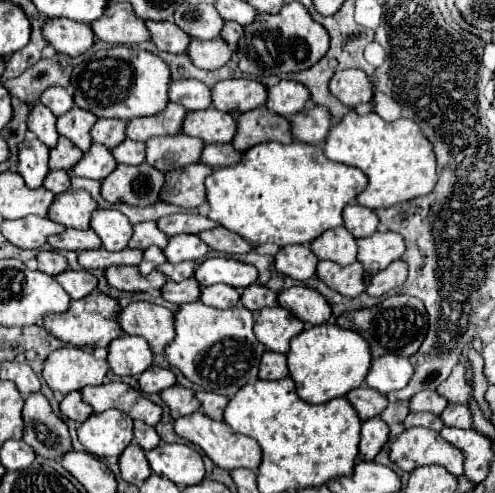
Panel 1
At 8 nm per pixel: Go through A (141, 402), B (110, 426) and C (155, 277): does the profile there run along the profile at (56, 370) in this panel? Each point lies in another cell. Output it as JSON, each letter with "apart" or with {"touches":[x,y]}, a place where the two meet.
{"A":{"touches":[91,384]},"B":"apart","C":"apart"}

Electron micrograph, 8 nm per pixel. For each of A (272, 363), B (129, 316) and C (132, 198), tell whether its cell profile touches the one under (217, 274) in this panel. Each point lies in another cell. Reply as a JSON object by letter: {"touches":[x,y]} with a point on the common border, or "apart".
{"A":"apart","B":"apart","C":"apart"}

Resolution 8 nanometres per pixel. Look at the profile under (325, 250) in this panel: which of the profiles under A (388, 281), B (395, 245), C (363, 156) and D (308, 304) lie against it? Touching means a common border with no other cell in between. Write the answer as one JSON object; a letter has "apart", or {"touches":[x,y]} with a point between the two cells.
{"A":"apart","B":{"touches":[357,250]},"C":"apart","D":"apart"}

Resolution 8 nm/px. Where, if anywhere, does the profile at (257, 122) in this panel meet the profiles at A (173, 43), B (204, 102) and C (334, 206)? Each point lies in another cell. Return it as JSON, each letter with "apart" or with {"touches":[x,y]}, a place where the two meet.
{"A":"apart","B":"apart","C":{"touches":[267,141]}}

